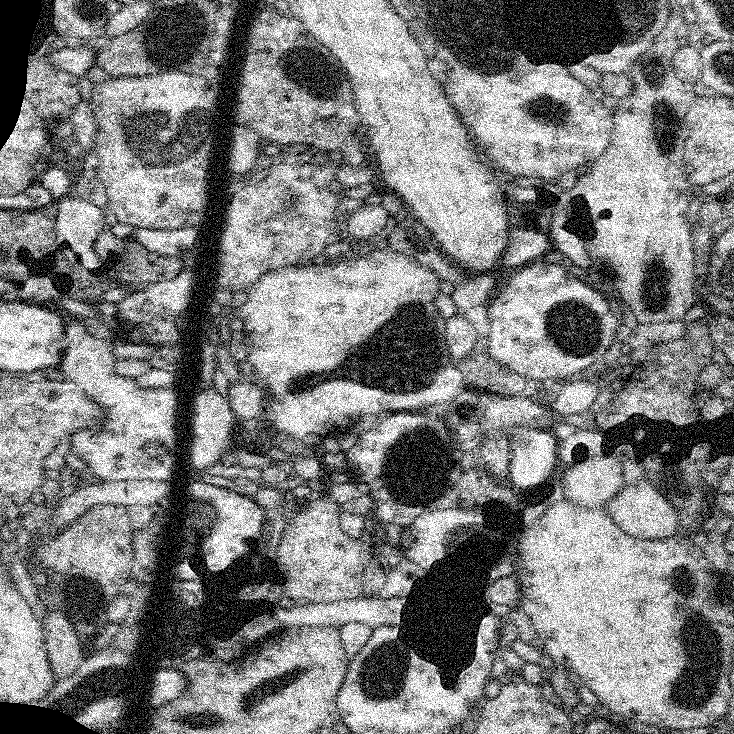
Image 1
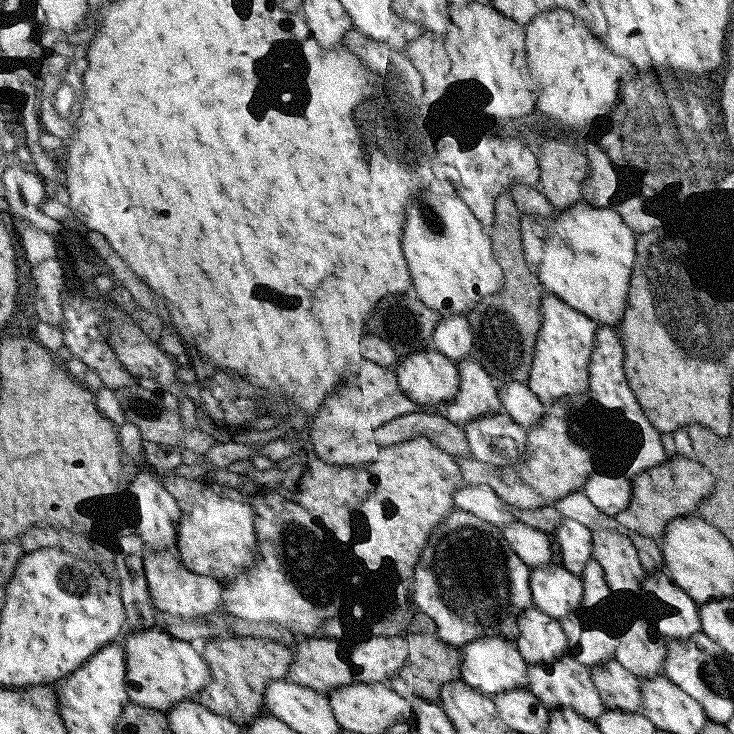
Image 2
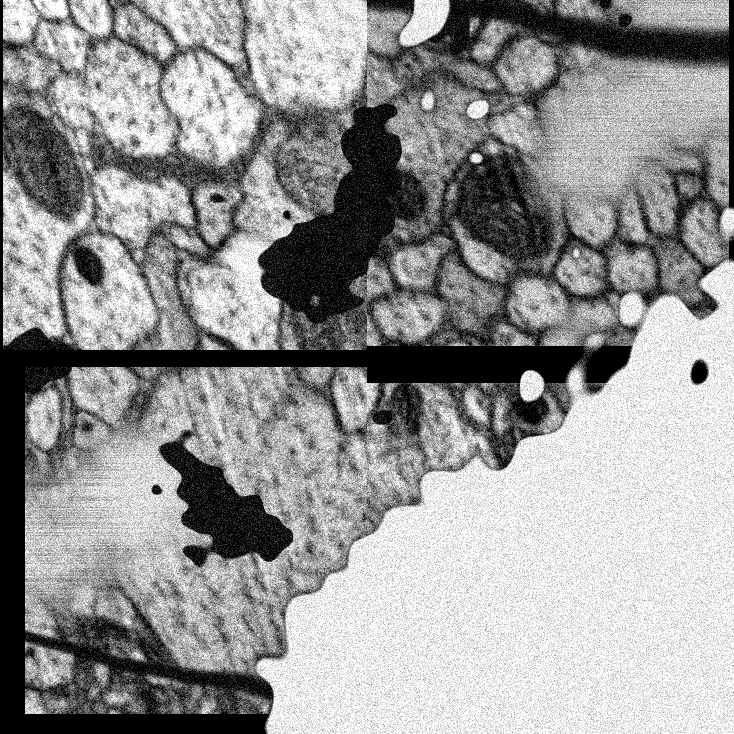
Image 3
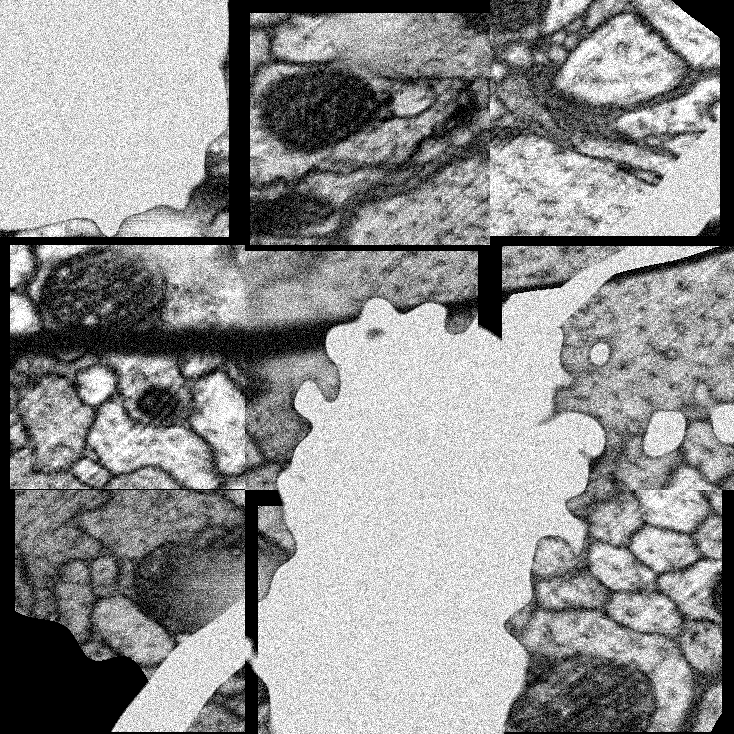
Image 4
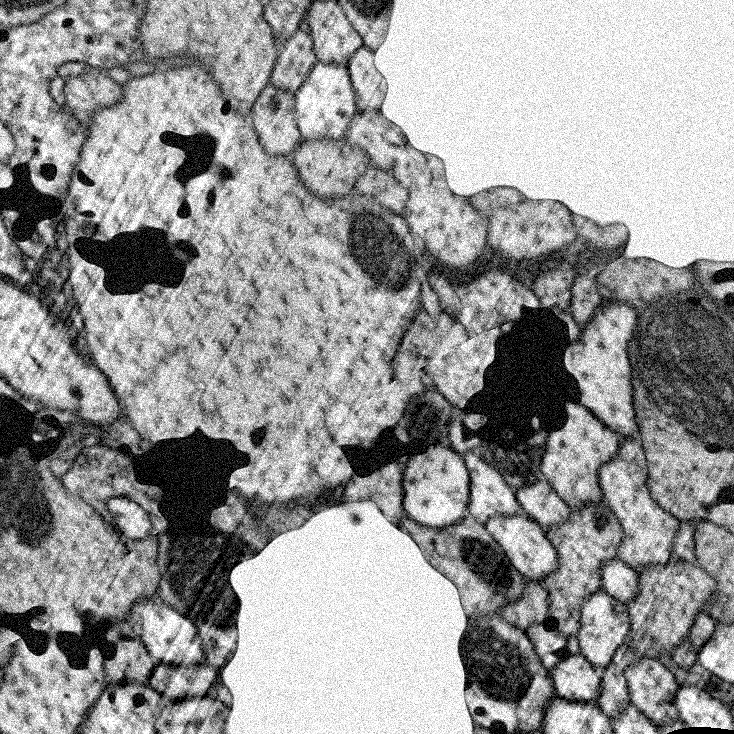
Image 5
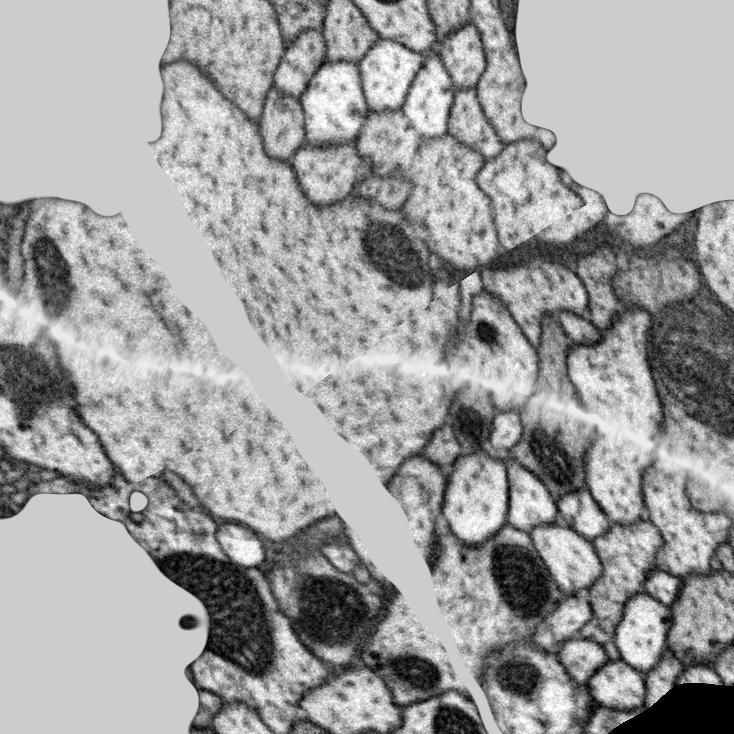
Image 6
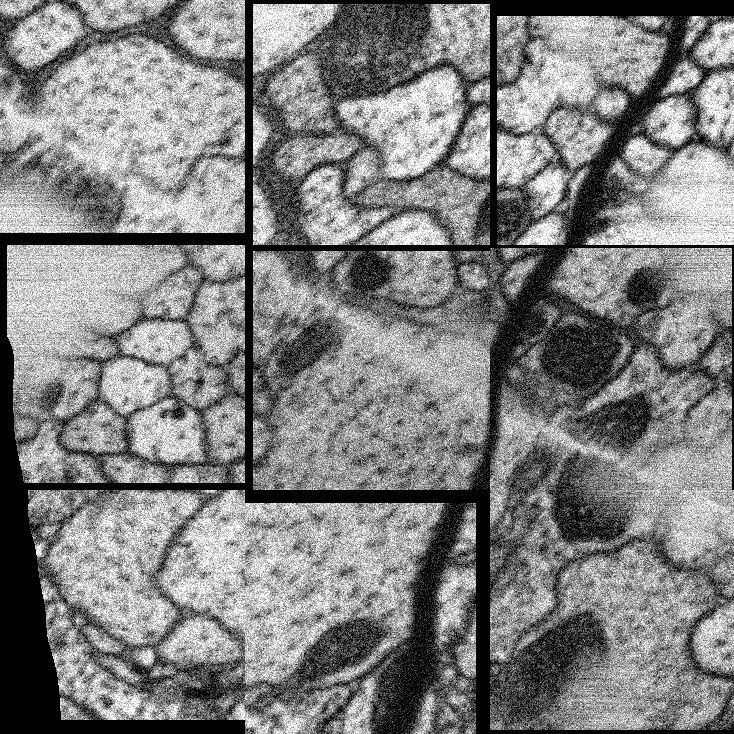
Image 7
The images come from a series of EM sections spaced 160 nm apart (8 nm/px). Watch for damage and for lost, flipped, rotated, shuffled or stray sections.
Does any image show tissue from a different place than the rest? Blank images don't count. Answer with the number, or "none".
1

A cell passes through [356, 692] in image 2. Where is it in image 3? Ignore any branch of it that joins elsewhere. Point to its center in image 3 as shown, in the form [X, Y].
[412, 318]

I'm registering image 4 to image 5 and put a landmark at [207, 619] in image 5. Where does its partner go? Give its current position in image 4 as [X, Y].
[277, 77]

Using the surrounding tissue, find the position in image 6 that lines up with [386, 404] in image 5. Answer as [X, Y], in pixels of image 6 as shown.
[424, 392]

